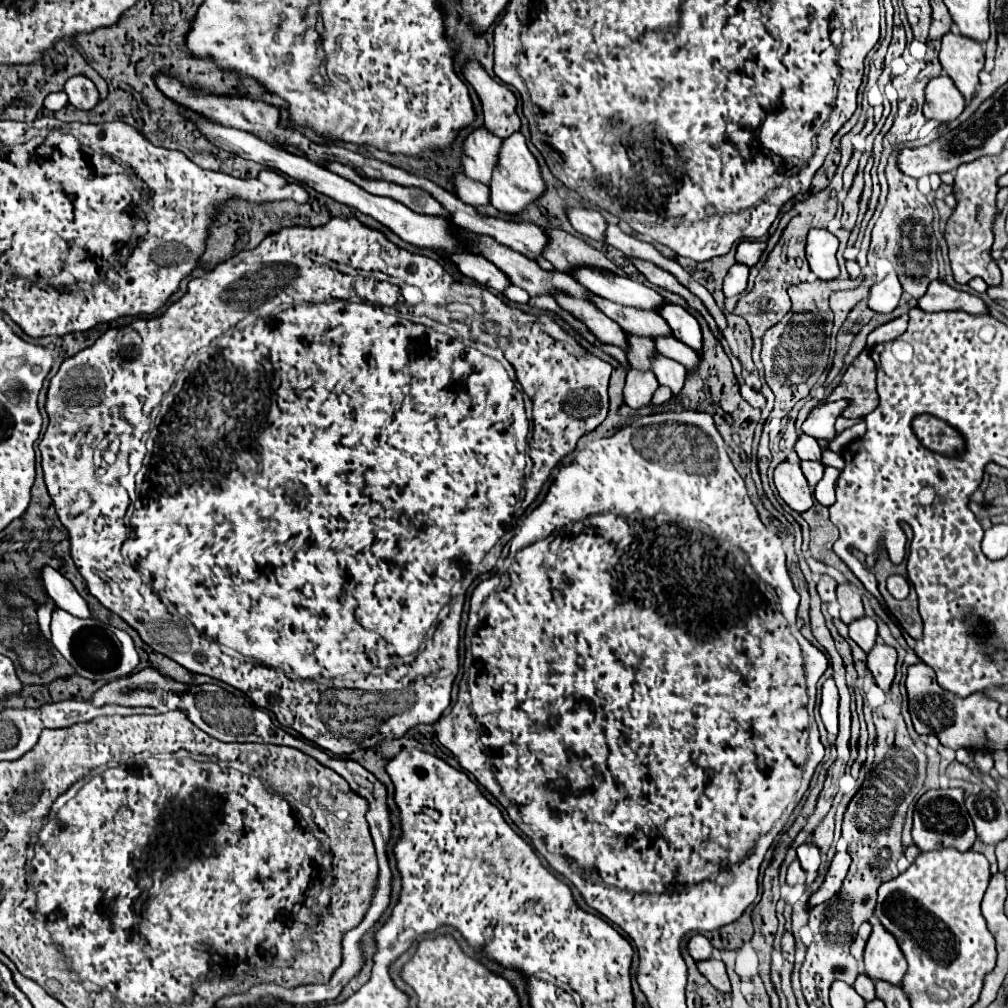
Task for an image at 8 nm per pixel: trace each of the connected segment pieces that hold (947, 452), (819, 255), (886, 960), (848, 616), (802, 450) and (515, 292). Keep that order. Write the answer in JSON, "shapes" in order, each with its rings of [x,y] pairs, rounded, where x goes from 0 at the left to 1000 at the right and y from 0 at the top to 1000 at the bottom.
{"shapes":[[[[913,411],[907,415],[905,425],[915,438],[925,448],[937,450],[937,452],[950,452],[956,448],[956,433],[944,423],[940,423],[937,417],[925,413],[925,411]]],[[[821,228],[802,230],[800,256],[802,256],[804,268],[813,278],[827,278],[833,272],[833,266],[829,260],[829,248],[831,248],[831,236]]],[[[873,915],[865,919],[865,927],[857,942],[857,956],[857,964],[865,972],[873,970],[885,976],[893,976],[899,964],[899,952],[893,944],[893,938],[889,937],[889,931],[881,927],[881,923]]],[[[833,579],[829,587],[831,587],[831,597],[833,597],[833,615],[837,619],[843,619],[845,615],[851,615],[853,611],[857,611],[853,589],[849,587],[845,579]]],[[[796,431],[790,438],[790,450],[792,450],[794,456],[813,456],[815,444],[813,444],[810,435],[806,435],[802,431]]],[[[506,284],[506,286],[500,290],[500,294],[502,294],[506,300],[510,300],[510,302],[522,302],[522,300],[524,300],[524,292],[522,292],[518,286],[514,286],[514,284]]]]}

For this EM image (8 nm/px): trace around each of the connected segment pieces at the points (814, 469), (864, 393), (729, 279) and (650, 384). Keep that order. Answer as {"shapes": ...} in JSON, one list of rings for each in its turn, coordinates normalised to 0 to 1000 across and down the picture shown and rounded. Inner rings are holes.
{"shapes":[[[[796,458],[796,468],[798,468],[802,480],[808,484],[812,480],[812,476],[815,474],[817,464],[815,464],[813,458]]],[[[861,347],[854,351],[841,363],[835,379],[823,391],[821,397],[839,395],[845,401],[835,409],[839,415],[859,413],[871,403],[871,389],[869,389],[869,365]]],[[[730,260],[722,268],[722,272],[718,276],[718,292],[720,294],[732,294],[732,292],[736,292],[740,288],[740,284],[742,284],[742,270],[744,270],[744,266],[740,262]]],[[[626,365],[621,372],[619,398],[625,405],[635,407],[646,400],[654,380],[647,368],[637,369]]]]}

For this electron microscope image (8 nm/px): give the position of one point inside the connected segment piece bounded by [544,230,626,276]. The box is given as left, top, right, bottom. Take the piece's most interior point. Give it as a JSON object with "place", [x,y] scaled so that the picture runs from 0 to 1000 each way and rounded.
{"place":[560,250]}

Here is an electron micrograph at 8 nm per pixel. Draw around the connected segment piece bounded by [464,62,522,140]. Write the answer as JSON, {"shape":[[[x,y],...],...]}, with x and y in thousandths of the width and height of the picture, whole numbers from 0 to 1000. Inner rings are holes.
{"shape":[[[474,62],[462,63],[460,75],[478,99],[482,127],[498,139],[514,131],[518,121],[512,113],[512,95],[502,85],[492,83]]]}

